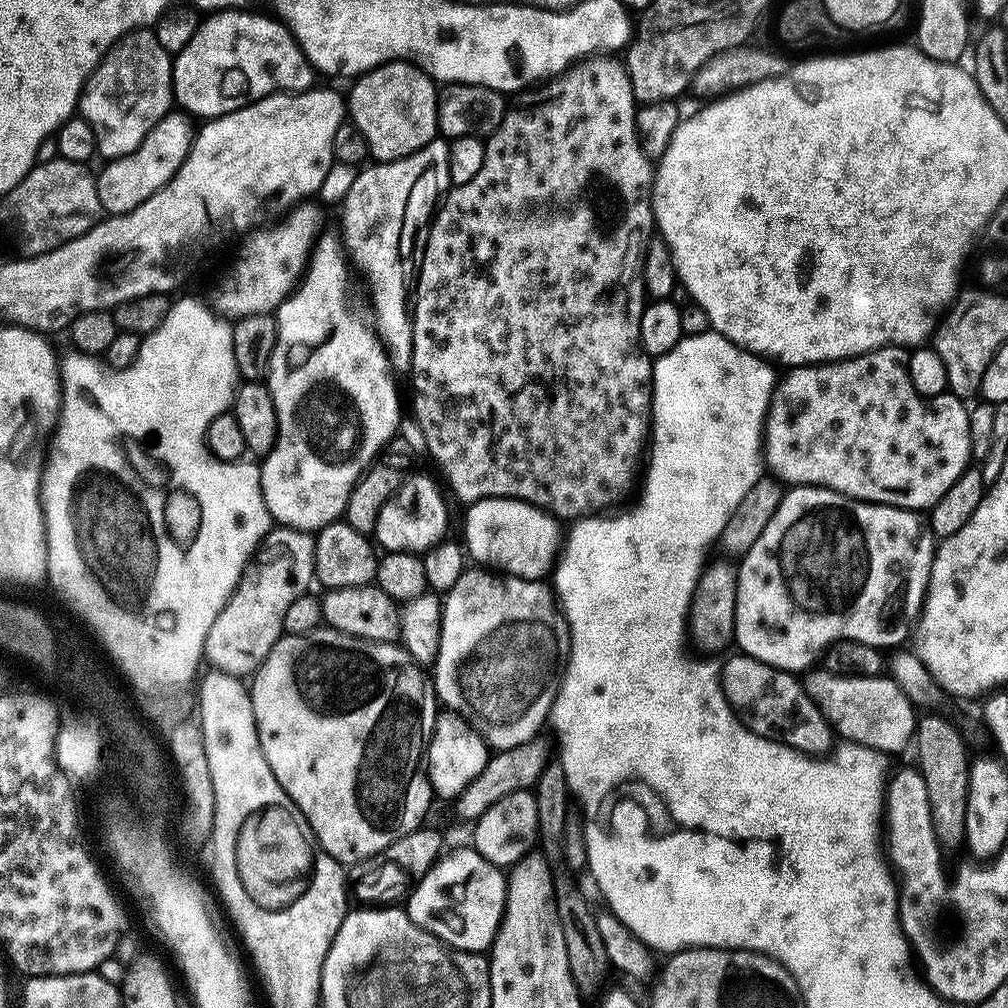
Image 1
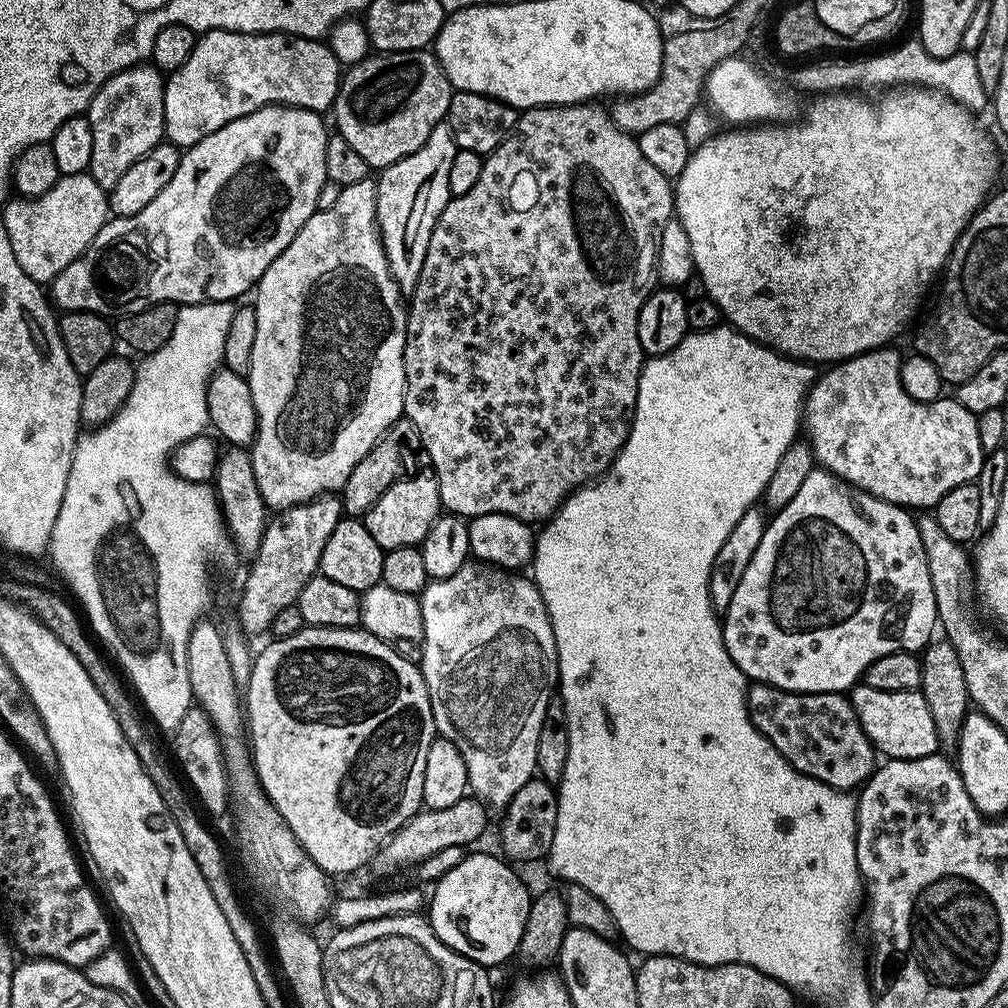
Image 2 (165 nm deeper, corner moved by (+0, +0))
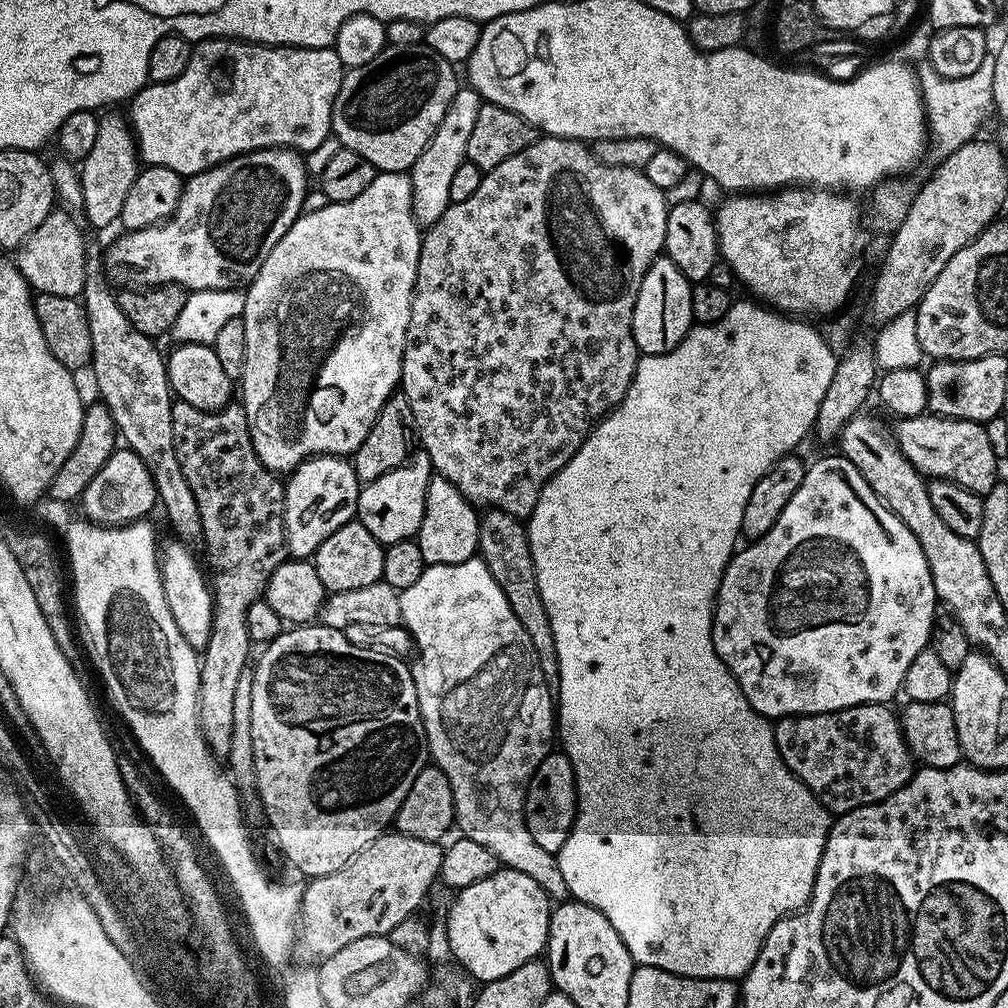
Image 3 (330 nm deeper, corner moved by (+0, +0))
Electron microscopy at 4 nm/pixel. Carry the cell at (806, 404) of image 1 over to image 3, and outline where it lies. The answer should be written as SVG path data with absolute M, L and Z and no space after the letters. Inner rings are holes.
M931 414L911 416L905 420L897 419L895 423L894 443L921 476L933 480L949 480L981 498L997 484L998 457L986 438L983 423Z

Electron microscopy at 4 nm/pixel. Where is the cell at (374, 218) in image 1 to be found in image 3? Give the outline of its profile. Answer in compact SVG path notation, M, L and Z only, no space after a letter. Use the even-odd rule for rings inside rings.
M471 86L457 87L454 98L446 110L446 118L442 118L426 150L422 150L420 157L412 163L412 213L416 215L417 224L430 226L438 222L438 218L442 218L442 214L448 209L450 182L454 179L458 166L465 163L468 154L466 142L470 142L470 134L474 130L474 121L481 103L480 95Z

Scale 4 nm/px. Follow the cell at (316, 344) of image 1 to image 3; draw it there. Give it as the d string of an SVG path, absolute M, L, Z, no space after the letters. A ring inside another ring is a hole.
M377 171L374 182L358 194L358 198L350 198L350 202L330 203L322 210L299 216L282 234L282 238L266 254L266 262L258 270L258 274L247 285L244 292L243 321L246 326L246 362L244 363L244 397L242 403L248 419L248 429L254 450L262 462L277 474L291 473L301 462L311 456L343 456L351 457L352 453L362 446L366 434L370 434L370 426L378 418L382 406L397 391L400 384L400 371L404 361L404 343L406 330L410 326L410 310L412 309L412 292L416 288L416 271L420 257L421 225L416 222L412 213L412 177L408 172Z

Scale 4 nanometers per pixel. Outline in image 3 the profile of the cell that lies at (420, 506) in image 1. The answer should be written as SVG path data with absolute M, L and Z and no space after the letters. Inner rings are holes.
M423 450L411 453L407 464L374 478L374 482L363 485L360 489L355 519L360 521L380 544L385 546L394 542L411 540L419 533L422 518L426 510L426 490L433 478L432 463Z

